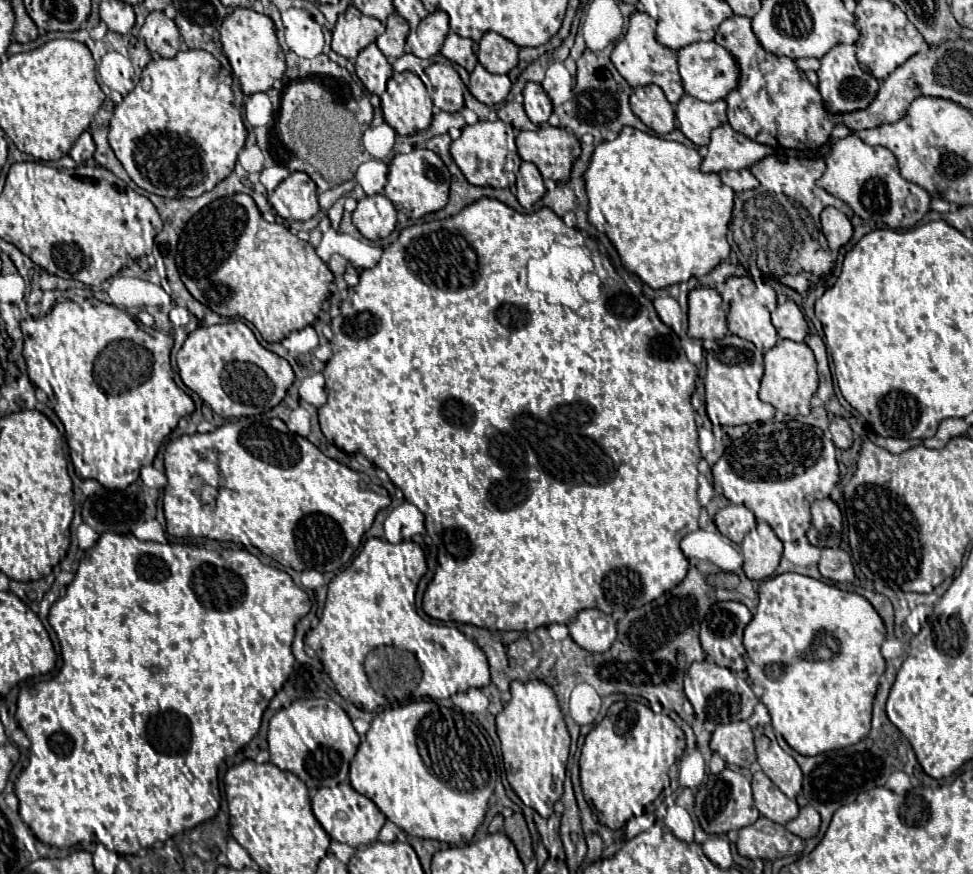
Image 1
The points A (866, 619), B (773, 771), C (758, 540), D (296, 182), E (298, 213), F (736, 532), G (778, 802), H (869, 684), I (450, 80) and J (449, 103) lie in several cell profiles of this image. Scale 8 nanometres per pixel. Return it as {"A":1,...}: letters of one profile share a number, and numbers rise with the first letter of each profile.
{"A":1,"B":2,"C":3,"D":4,"E":4,"F":5,"G":6,"H":1,"I":7,"J":7}

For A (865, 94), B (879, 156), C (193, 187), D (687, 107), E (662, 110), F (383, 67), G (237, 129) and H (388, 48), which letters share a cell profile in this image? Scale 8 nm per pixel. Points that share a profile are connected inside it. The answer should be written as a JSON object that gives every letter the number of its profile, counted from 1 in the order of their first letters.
{"A":1,"B":2,"C":3,"D":4,"E":5,"F":6,"G":3,"H":7}

